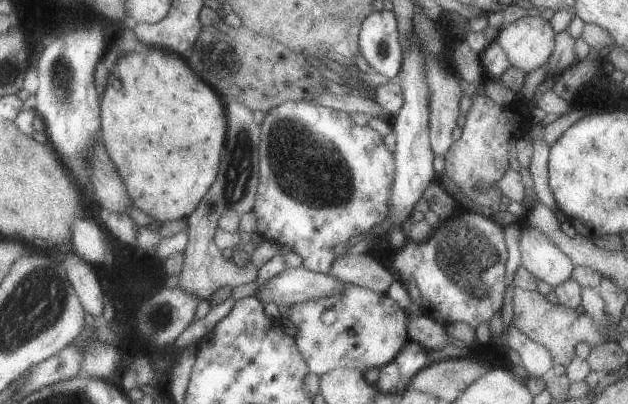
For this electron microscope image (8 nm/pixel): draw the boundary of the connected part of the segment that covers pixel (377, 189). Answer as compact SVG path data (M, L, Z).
M299 100L288 101L279 107L273 108L265 117L261 125L261 145L259 146L259 177L260 184L257 192L254 213L258 220L258 233L266 241L276 245L291 245L294 251L303 259L303 267L306 269L328 274L333 269L334 255L329 252L337 244L346 244L352 237L373 233L376 225L380 225L387 219L391 209L391 188L395 183L395 155L390 153L384 145L384 139L378 131L372 127L358 126L347 112L342 112L329 106L317 105L314 101Z

